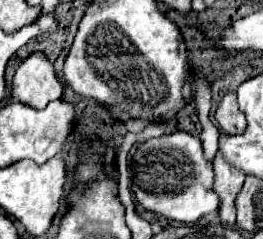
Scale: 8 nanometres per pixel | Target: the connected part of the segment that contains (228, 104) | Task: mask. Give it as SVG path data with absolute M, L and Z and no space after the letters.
M226 94L216 110L216 120L226 134L242 134L246 130L246 116L240 112L236 94Z

